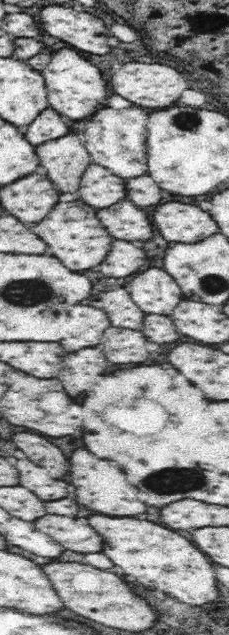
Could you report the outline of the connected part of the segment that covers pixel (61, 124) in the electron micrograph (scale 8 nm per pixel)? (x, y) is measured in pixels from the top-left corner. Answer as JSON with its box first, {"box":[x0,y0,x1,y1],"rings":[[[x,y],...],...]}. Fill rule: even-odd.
{"box":[24,107,68,147],"rings":[[[48,107],[34,119],[34,123],[30,123],[24,129],[24,135],[34,147],[38,147],[46,141],[52,141],[52,139],[60,139],[60,137],[68,135],[66,117],[62,117],[60,113],[56,113],[54,109]]]}

